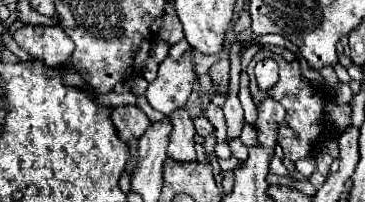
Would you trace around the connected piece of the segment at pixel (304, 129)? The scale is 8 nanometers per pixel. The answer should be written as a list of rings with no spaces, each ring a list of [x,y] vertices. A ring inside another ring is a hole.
[[[269,49],[259,51],[259,53],[251,59],[251,63],[249,63],[249,67],[247,67],[247,75],[249,75],[249,81],[251,81],[249,89],[251,89],[251,95],[253,95],[253,101],[255,101],[255,103],[261,101],[263,95],[271,93],[273,97],[277,97],[277,101],[281,101],[281,105],[283,105],[285,111],[287,111],[285,121],[281,123],[281,129],[279,129],[279,137],[277,137],[277,139],[279,139],[277,143],[283,147],[285,157],[291,159],[291,161],[299,161],[301,157],[309,157],[311,147],[313,147],[313,143],[317,141],[317,137],[321,135],[321,129],[323,129],[323,123],[325,123],[323,105],[326,104],[326,100],[322,90],[309,81],[303,81],[303,79],[301,79],[301,68],[298,61],[295,61],[295,59],[293,59],[293,61],[285,61],[281,55],[271,53]],[[263,57],[273,57],[273,59],[279,63],[279,81],[277,81],[277,85],[271,87],[269,91],[259,91],[257,79],[255,79],[255,73],[253,73],[257,61],[263,59]]]

